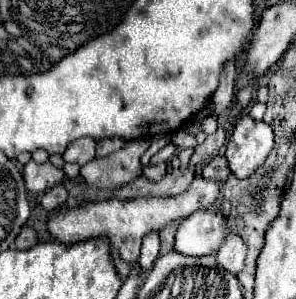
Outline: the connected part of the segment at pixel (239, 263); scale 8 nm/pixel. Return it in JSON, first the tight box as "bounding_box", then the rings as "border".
{"bounding_box":[216,234,246,272],"border":[[[230,234],[224,242],[224,246],[220,246],[220,250],[216,252],[216,260],[220,262],[220,266],[224,266],[224,270],[228,272],[240,272],[244,268],[244,258],[246,258],[246,244],[238,234]]]}

